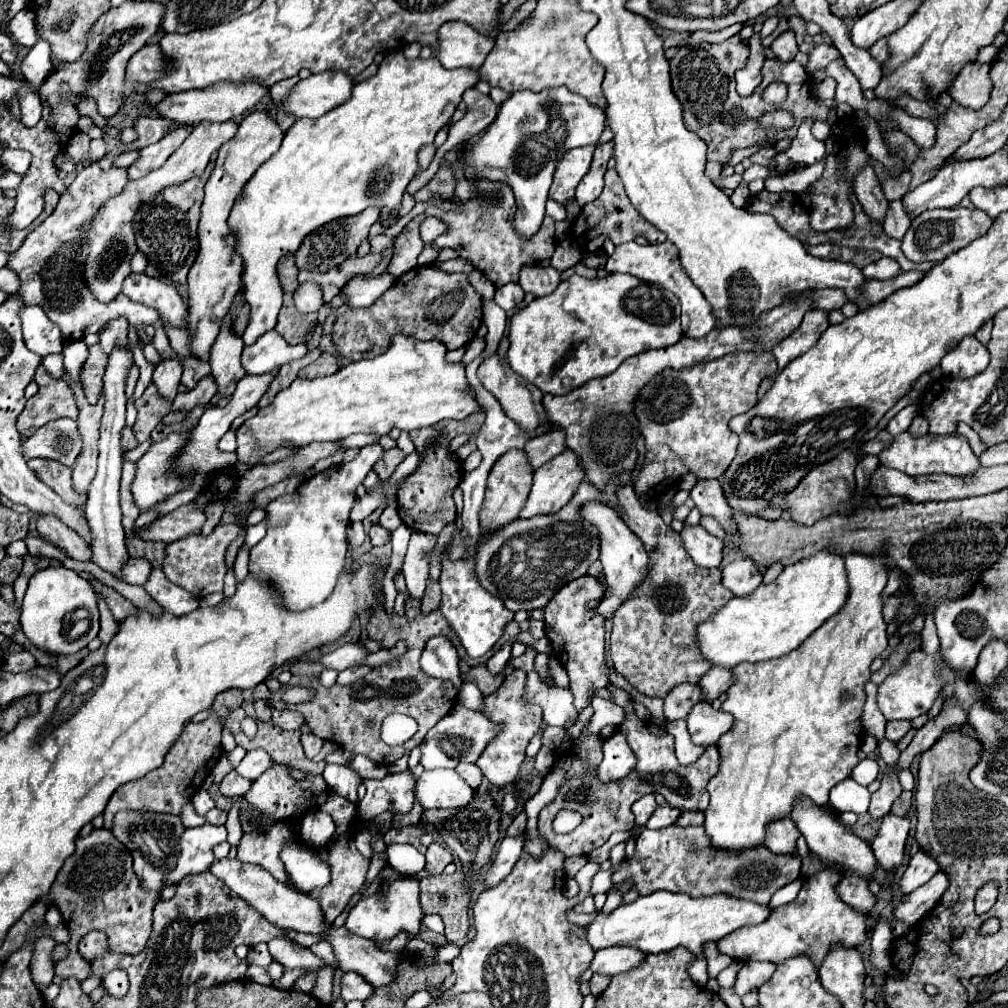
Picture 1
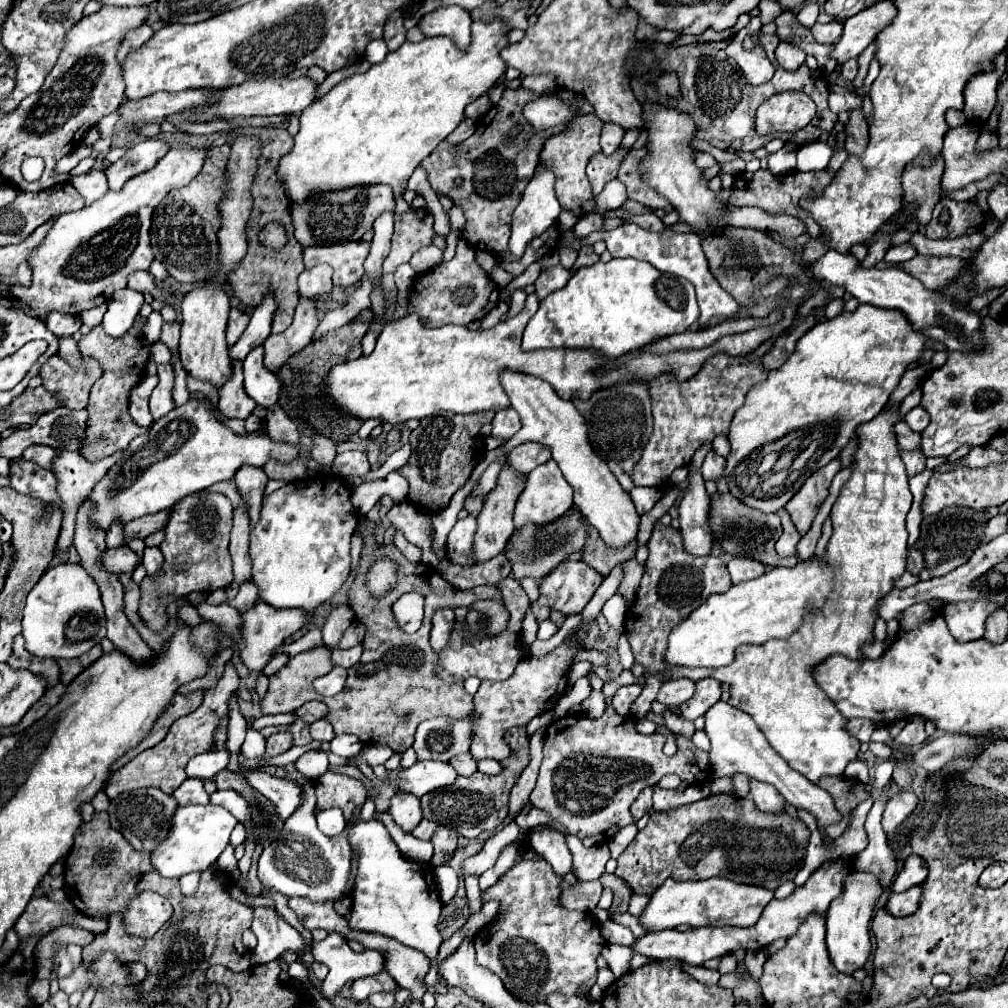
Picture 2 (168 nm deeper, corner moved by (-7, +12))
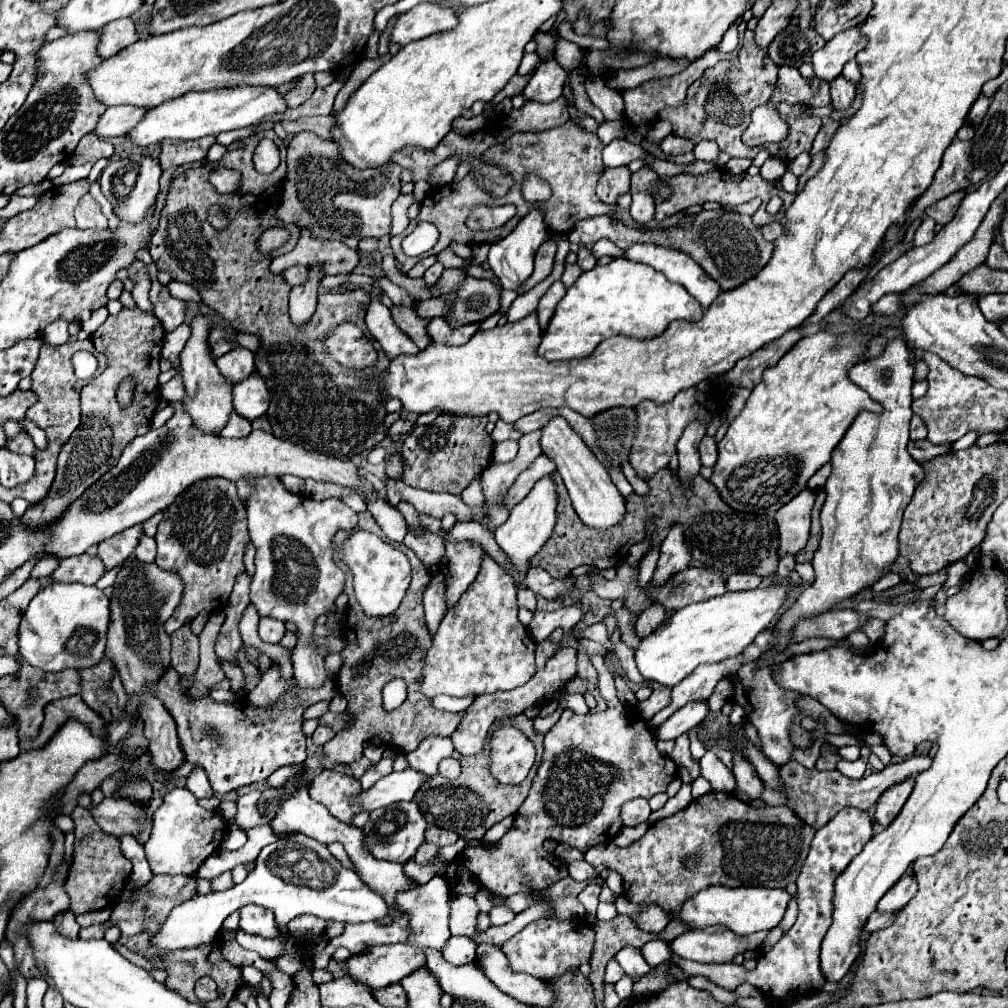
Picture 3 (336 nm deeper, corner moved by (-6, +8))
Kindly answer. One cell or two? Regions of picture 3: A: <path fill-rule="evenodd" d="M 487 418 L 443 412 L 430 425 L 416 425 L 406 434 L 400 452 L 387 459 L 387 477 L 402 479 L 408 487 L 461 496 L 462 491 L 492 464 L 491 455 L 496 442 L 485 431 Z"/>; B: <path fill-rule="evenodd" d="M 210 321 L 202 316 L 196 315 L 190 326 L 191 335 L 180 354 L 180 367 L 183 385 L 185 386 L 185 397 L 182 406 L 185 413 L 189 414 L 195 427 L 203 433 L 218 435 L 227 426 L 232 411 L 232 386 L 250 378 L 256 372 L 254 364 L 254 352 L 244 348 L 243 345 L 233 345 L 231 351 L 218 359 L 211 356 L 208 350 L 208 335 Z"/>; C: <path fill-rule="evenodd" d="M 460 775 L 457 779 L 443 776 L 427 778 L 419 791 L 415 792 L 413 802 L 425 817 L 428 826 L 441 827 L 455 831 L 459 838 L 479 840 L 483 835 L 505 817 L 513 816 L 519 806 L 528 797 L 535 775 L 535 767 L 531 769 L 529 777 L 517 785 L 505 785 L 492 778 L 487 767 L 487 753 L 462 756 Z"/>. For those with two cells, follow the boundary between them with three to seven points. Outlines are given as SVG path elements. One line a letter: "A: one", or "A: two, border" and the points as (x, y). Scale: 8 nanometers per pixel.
A: two, border (400, 451), (403, 462), (401, 478)
B: two, border (216, 360), (214, 363), (219, 373), (232, 385)
C: one

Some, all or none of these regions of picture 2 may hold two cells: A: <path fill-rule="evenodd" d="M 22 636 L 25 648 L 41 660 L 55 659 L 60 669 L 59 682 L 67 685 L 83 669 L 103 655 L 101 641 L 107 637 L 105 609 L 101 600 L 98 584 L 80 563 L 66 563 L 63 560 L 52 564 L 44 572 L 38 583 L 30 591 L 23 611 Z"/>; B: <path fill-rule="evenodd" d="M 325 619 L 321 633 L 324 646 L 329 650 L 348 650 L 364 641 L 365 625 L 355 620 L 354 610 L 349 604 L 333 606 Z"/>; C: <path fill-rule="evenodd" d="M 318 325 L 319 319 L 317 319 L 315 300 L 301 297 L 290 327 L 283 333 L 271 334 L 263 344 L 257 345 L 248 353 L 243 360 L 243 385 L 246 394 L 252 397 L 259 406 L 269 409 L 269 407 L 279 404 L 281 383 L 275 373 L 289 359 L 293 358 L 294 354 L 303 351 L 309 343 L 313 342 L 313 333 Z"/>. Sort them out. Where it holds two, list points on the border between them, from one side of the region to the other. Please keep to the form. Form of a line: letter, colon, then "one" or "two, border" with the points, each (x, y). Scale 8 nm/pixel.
A: two, border (99, 644), (94, 644), (74, 658), (57, 658), (55, 660)
B: two, border (354, 619), (343, 631), (338, 643), (339, 647)
C: two, border (263, 344), (262, 365), (274, 374)

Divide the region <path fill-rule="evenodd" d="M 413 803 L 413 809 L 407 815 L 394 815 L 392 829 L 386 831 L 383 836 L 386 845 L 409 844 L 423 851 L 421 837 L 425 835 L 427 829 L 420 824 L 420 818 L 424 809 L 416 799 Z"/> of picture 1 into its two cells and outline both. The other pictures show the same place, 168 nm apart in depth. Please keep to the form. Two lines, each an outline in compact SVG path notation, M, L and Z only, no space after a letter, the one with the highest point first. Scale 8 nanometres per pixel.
M416 799L413 803L413 809L407 815L394 815L391 828L398 829L399 827L415 826L421 823L420 818L424 809L417 803Z
M419 824L415 826L399 827L395 829L389 829L383 836L386 845L389 844L409 844L421 849L423 851L423 845L421 845L421 837L425 835L427 829Z

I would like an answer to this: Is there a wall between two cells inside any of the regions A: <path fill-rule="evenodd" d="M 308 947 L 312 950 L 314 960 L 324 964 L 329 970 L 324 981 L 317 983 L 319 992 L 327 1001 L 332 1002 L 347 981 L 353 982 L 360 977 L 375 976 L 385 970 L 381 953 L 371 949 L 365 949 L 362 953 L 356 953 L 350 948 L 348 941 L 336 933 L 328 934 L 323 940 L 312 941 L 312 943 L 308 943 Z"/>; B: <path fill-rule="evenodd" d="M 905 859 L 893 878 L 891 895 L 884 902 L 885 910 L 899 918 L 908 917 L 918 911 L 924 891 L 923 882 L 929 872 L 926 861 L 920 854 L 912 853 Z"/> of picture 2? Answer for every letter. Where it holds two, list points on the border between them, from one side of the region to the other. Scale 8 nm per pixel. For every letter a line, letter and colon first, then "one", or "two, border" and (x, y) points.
A: one
B: two, border (922, 883), (909, 886), (902, 892), (891, 892)

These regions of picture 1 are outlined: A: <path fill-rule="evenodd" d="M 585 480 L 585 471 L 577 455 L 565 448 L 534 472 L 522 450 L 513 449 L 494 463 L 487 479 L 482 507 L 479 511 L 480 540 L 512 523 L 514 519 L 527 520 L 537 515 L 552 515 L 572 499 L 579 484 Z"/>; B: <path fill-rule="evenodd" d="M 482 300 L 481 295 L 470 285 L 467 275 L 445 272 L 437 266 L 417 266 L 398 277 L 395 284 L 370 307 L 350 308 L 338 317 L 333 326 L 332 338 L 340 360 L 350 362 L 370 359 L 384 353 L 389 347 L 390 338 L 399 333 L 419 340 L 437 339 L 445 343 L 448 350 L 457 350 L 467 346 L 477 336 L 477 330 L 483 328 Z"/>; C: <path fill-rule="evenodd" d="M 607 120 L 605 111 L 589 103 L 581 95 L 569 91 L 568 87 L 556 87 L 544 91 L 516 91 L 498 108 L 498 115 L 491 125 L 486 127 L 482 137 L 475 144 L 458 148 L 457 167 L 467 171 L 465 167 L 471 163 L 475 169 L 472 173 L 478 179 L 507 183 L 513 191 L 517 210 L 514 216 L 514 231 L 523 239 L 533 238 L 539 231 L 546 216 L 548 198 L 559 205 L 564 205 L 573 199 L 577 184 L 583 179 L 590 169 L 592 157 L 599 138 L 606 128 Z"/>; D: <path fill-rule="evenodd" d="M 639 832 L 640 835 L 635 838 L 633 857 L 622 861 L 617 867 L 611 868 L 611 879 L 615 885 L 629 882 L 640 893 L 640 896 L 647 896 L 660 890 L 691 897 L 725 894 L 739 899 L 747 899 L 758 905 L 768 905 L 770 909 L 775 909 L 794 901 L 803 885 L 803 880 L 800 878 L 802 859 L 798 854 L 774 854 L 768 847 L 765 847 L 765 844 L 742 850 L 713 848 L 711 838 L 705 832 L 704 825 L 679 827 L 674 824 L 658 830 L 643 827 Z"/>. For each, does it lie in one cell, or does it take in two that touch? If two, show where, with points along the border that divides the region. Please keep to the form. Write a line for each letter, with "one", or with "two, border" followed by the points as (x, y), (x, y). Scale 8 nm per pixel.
A: two, border (533, 471), (529, 492), (519, 511), (518, 517)
B: one
C: two, border (595, 146), (585, 144), (574, 147), (556, 163), (548, 197)
D: two, border (799, 878), (797, 877), (781, 886), (770, 897), (768, 904)

